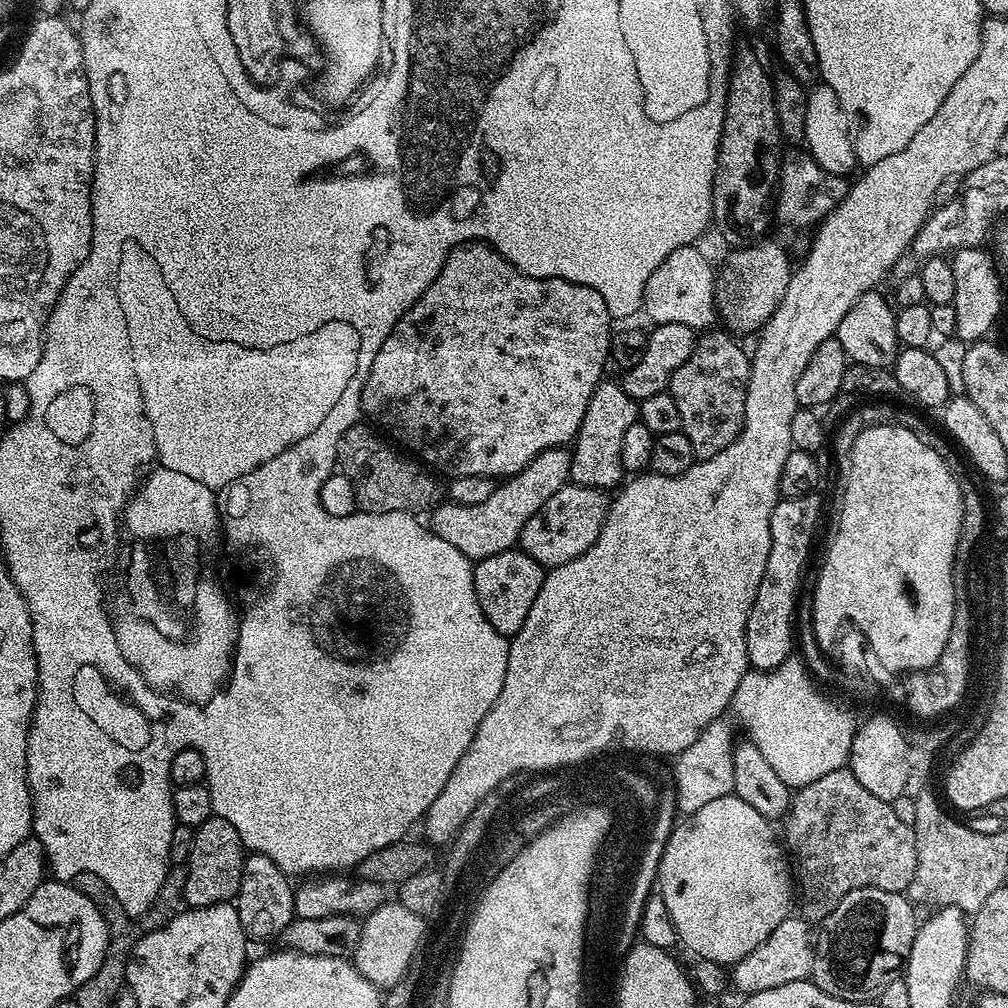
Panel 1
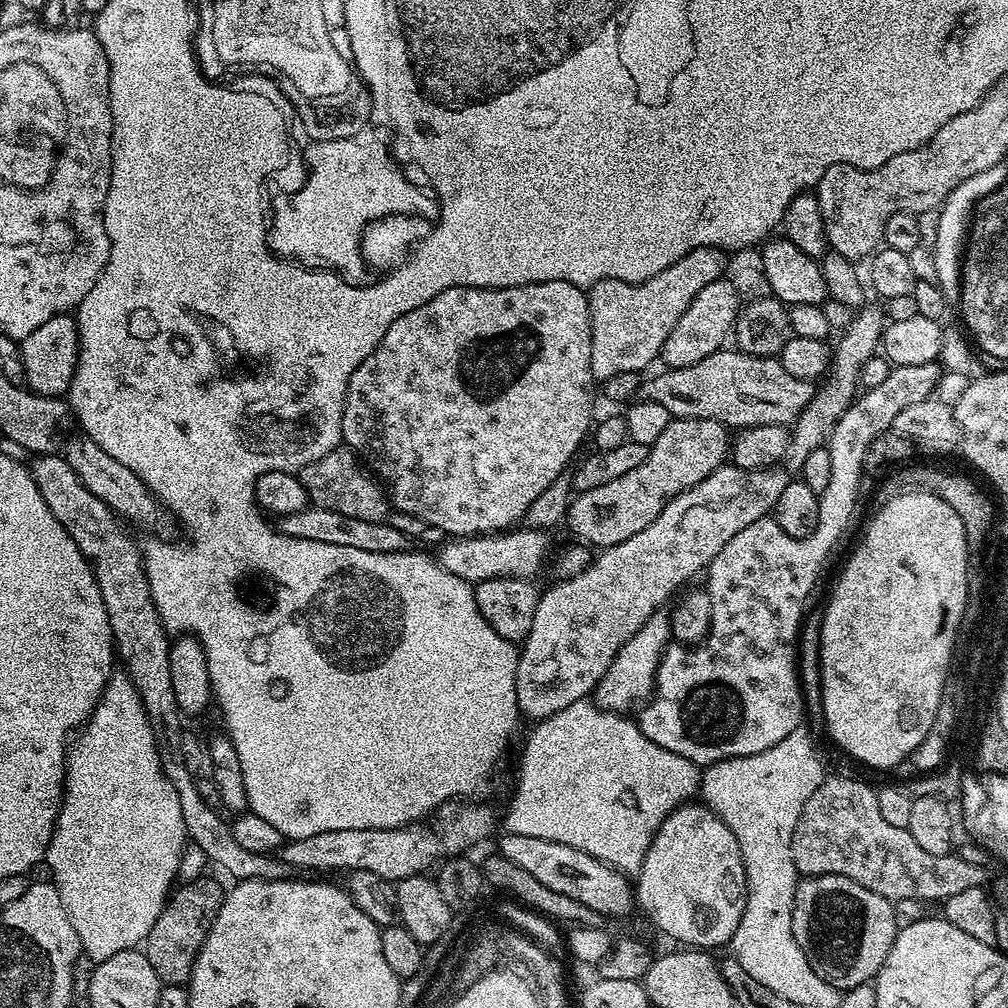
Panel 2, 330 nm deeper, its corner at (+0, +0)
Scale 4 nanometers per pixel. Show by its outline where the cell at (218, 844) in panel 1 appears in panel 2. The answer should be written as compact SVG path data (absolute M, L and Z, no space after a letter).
M200 880L197 884L184 884L168 898L159 918L144 941L144 953L163 985L185 985L192 976L193 964L204 945L206 934L213 924L223 900L212 884Z

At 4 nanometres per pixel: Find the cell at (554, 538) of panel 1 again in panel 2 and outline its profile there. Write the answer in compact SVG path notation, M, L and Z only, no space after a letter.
M702 418L673 419L662 438L651 444L646 462L638 470L629 470L622 478L614 478L614 482L606 482L595 490L573 495L566 525L577 541L593 549L618 546L618 542L626 542L626 538L646 530L675 496L698 486L715 468L724 467L729 456L730 432L723 423Z

